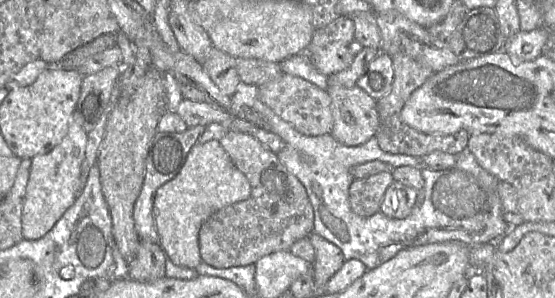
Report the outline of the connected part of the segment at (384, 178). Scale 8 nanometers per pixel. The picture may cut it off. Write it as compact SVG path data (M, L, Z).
M391 171L355 179L348 191L352 211L361 217L370 217L380 212L384 194L393 182Z

